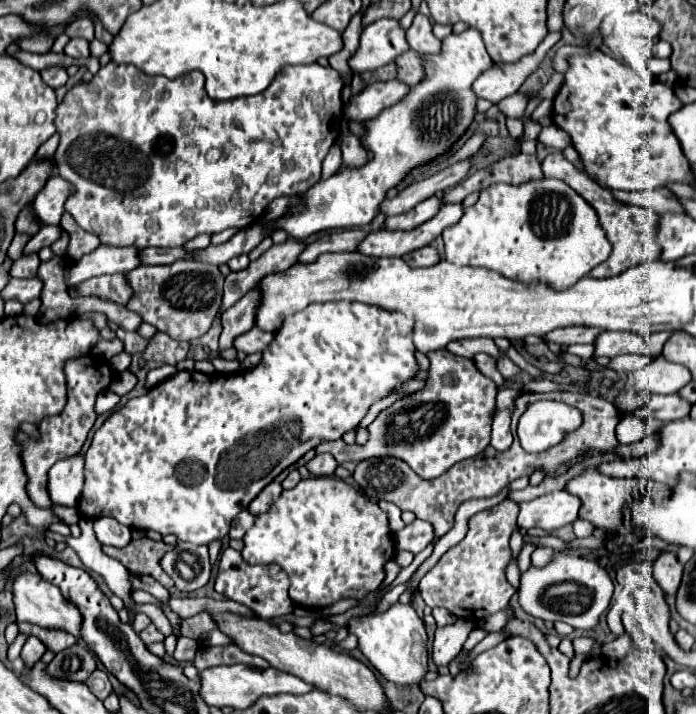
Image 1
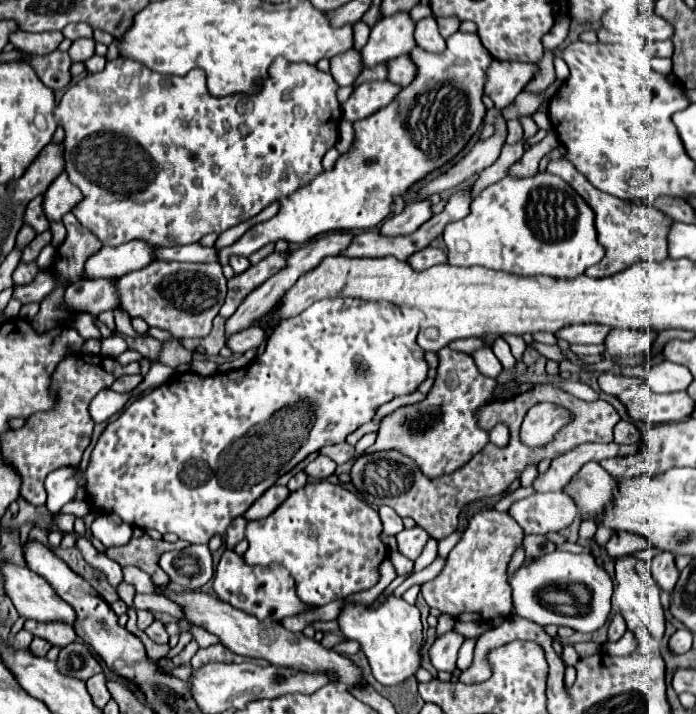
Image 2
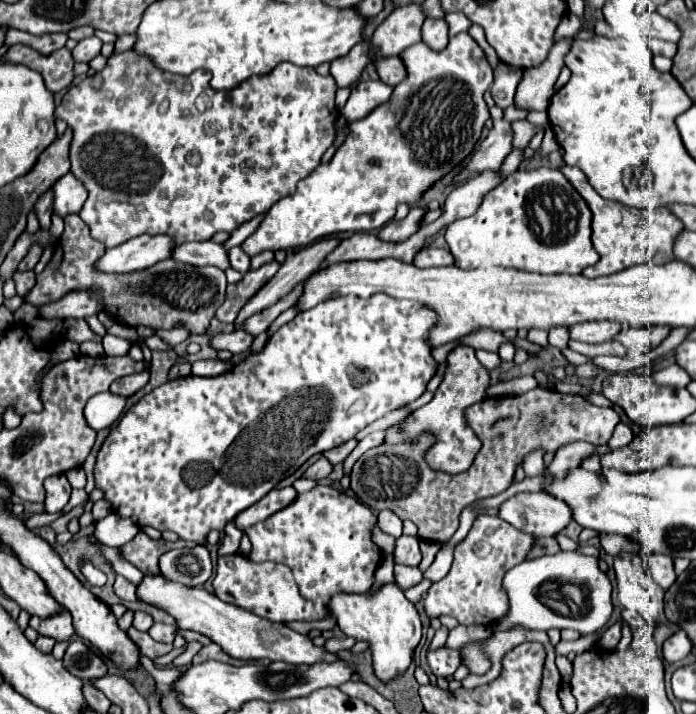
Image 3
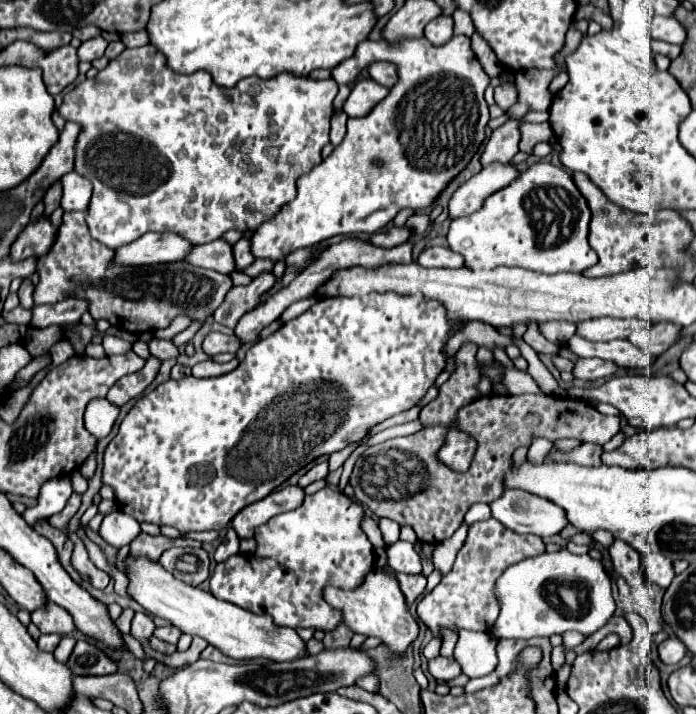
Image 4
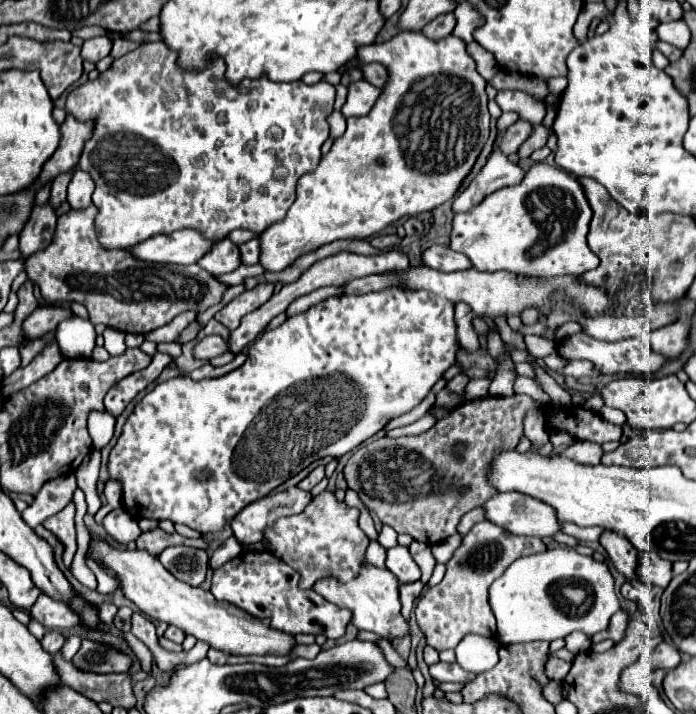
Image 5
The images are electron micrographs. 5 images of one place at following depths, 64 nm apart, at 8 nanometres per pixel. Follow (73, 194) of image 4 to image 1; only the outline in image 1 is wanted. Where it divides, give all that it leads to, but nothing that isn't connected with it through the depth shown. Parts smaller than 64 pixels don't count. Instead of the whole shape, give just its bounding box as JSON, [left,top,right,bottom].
[38,176,74,224]

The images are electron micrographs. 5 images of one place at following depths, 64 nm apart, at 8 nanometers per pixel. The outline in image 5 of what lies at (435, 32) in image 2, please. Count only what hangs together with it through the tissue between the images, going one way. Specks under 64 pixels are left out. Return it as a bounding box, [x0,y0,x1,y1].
[422,14,456,40]

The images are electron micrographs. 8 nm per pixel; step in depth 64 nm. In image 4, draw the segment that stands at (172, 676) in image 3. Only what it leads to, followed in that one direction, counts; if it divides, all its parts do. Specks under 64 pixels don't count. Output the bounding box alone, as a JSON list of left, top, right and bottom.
[122,634,147,662]

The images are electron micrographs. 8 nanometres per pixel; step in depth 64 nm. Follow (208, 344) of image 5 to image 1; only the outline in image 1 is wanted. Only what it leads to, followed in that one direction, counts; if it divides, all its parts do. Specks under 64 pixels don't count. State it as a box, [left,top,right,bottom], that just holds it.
[234,328,274,354]

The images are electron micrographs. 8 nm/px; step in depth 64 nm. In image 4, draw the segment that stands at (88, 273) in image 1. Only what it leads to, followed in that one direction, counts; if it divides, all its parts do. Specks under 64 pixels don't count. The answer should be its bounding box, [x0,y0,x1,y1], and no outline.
[116,232,194,264]

